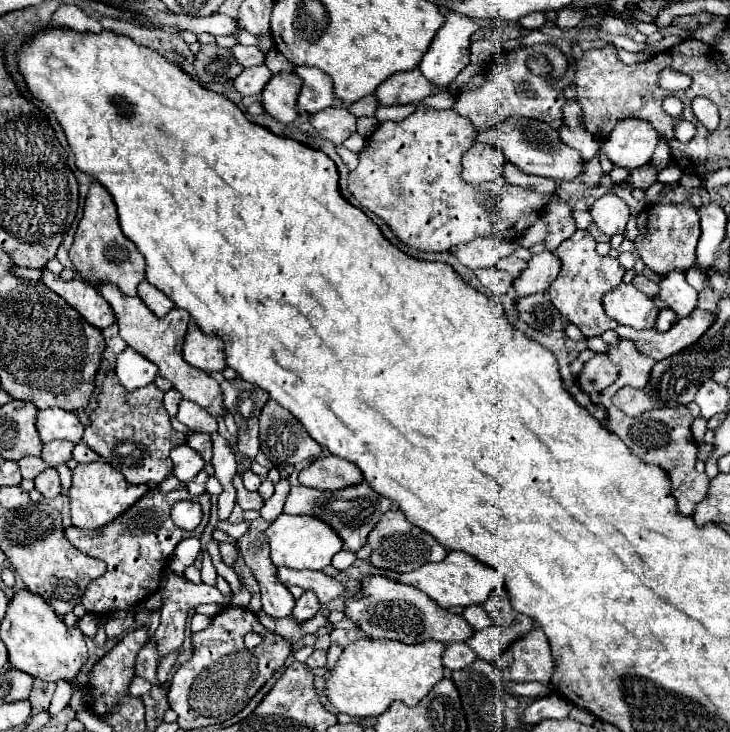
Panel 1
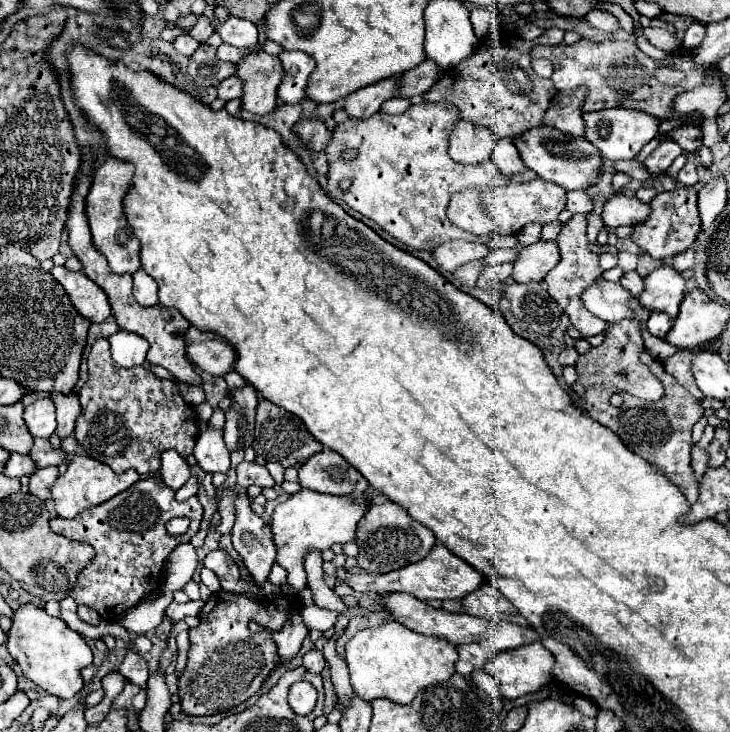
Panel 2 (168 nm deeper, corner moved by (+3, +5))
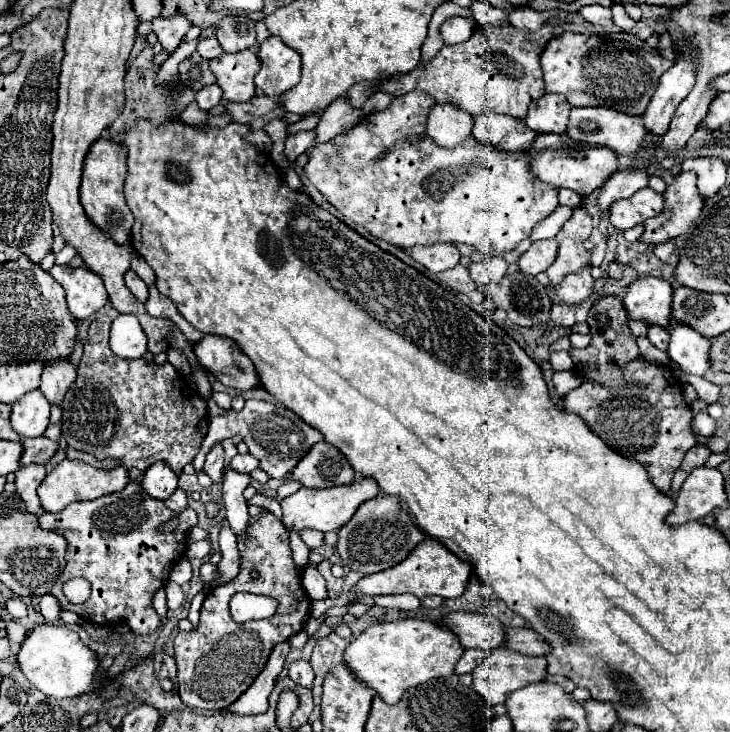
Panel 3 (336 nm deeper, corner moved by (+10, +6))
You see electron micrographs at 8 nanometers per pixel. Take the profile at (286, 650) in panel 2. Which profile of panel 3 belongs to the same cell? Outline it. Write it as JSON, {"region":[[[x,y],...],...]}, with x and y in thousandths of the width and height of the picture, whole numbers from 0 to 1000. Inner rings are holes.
{"region":[[[395,876],[375,884],[362,917],[348,928],[348,933],[340,939],[340,944],[334,944],[332,952],[326,958],[321,958],[321,963],[312,969],[315,974],[348,977],[348,974],[364,974],[367,971],[367,952],[370,952],[370,944],[375,941],[375,933],[378,933],[386,911],[389,911],[395,889],[397,889]]]}

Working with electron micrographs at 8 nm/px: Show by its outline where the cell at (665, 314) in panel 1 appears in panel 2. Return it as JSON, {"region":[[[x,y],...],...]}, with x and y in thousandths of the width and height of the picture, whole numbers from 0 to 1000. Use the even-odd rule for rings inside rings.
{"region":[[[895,423],[889,437],[886,437],[886,451],[895,459],[903,459],[903,462],[911,462],[911,456],[916,454],[919,445],[922,445],[922,434],[916,429],[908,429],[908,426],[900,426],[900,423]]]}

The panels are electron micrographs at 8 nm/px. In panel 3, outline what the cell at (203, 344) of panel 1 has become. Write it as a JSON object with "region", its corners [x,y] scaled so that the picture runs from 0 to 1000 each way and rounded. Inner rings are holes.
{"region":[[[282,458],[266,477],[274,496],[307,526],[337,534],[356,529],[353,510],[332,477],[301,458]]]}

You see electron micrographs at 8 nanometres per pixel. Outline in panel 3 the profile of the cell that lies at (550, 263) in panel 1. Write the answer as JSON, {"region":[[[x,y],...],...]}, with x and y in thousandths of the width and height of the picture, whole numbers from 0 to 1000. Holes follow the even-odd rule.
{"region":[[[742,327],[726,335],[726,340],[712,351],[710,365],[715,373],[726,373],[726,376],[737,376],[742,370],[748,370],[759,354],[762,354],[762,343],[764,335],[759,327]]]}

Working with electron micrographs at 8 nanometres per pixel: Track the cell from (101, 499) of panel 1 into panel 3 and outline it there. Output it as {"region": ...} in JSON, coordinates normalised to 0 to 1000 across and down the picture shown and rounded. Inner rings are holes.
{"region":[[[88,627],[55,660],[52,679],[55,679],[55,687],[58,687],[60,698],[77,701],[77,698],[88,695],[90,690],[96,690],[101,684],[123,684],[123,682],[134,682],[140,676],[159,673],[162,668],[170,668],[175,663],[175,657],[178,654],[175,654],[175,646],[173,646],[170,638],[159,638],[153,643],[140,643],[140,641],[132,641],[132,638],[126,638],[115,630]]]}

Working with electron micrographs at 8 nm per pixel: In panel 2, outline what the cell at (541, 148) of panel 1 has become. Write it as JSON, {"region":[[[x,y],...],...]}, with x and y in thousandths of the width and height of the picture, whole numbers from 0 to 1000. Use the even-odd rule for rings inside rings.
{"region":[[[733,172],[716,183],[705,186],[705,199],[719,227],[738,238],[749,249],[760,249],[774,260],[801,260],[818,249],[818,240],[826,230],[826,221],[818,205],[801,189],[782,189],[758,172]]]}

